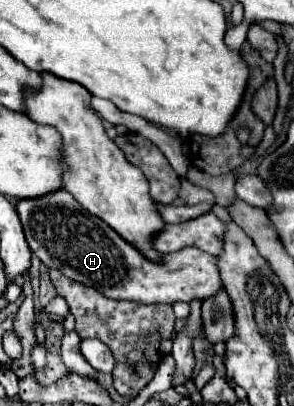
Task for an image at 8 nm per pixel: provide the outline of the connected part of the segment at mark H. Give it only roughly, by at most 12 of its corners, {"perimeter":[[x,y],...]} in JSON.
{"perimeter":[[68,191],[16,205],[46,265],[110,299],[176,303],[222,289],[196,247],[162,263]]}

